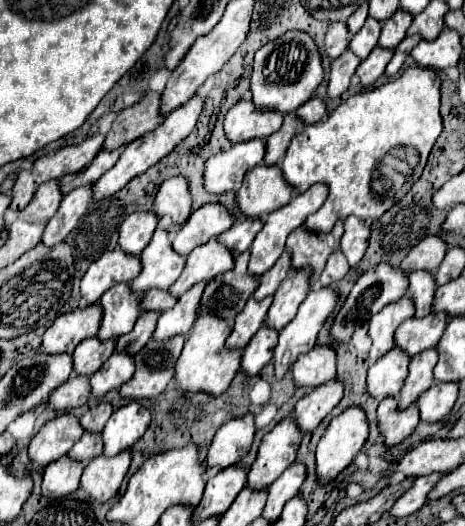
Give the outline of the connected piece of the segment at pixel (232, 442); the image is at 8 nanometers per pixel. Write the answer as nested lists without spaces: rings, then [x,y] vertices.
[[[245,414],[243,418],[233,418],[229,422],[225,422],[207,452],[207,466],[221,466],[221,468],[229,468],[233,464],[237,464],[251,448],[253,444],[253,436],[255,436],[255,424],[253,424],[253,416]]]

